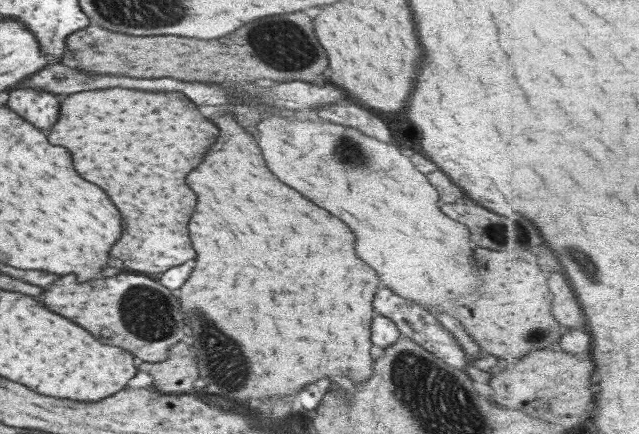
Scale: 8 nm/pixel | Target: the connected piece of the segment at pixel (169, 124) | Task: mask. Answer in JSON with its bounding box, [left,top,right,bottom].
[48,88,218,274]

